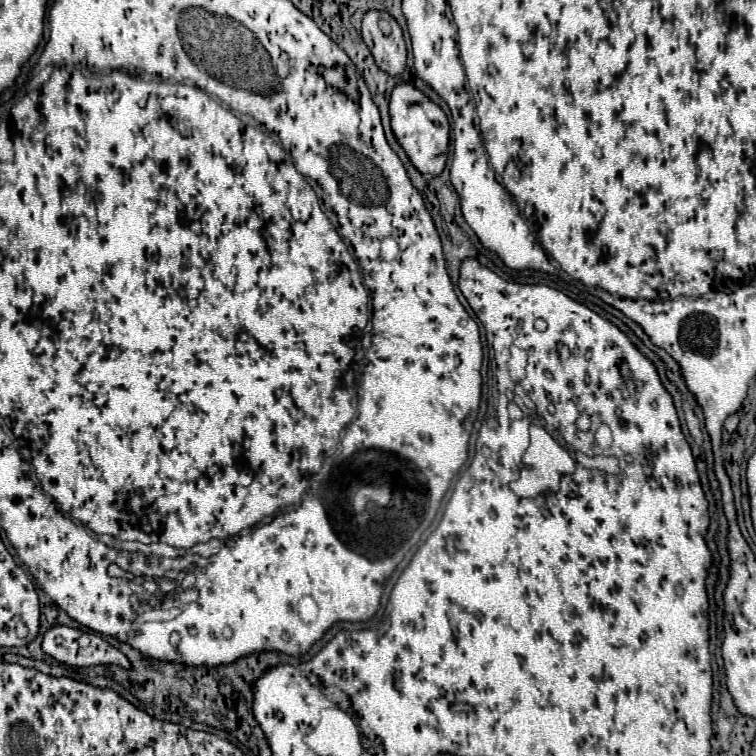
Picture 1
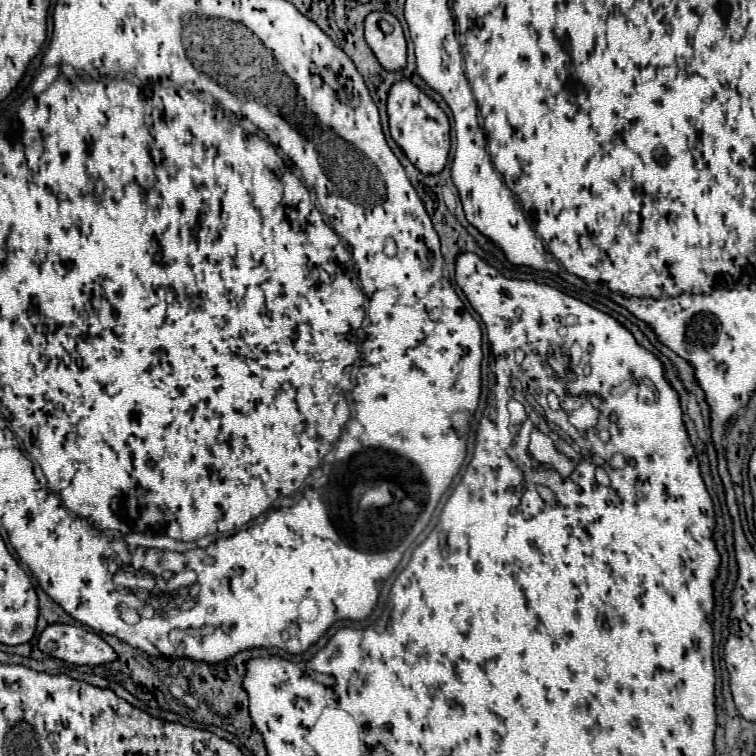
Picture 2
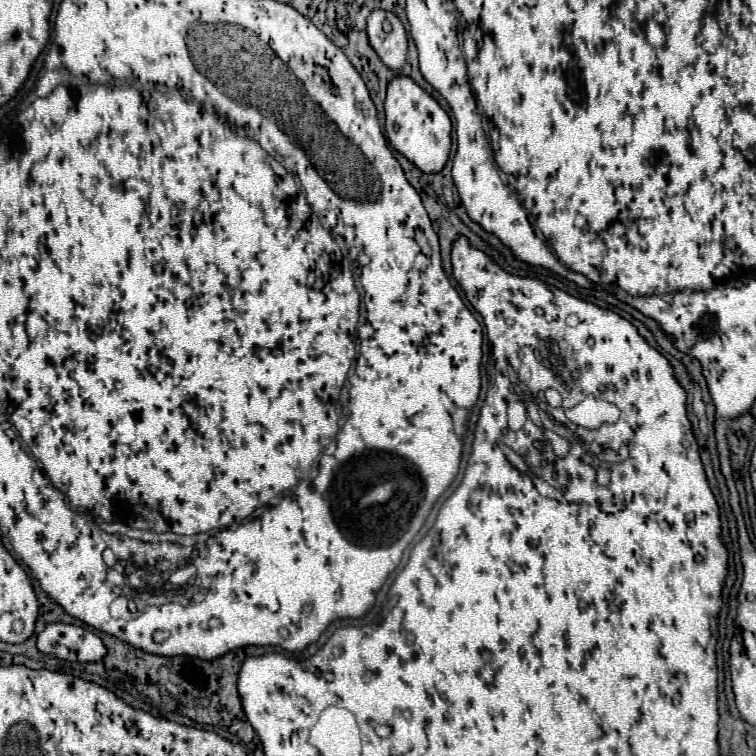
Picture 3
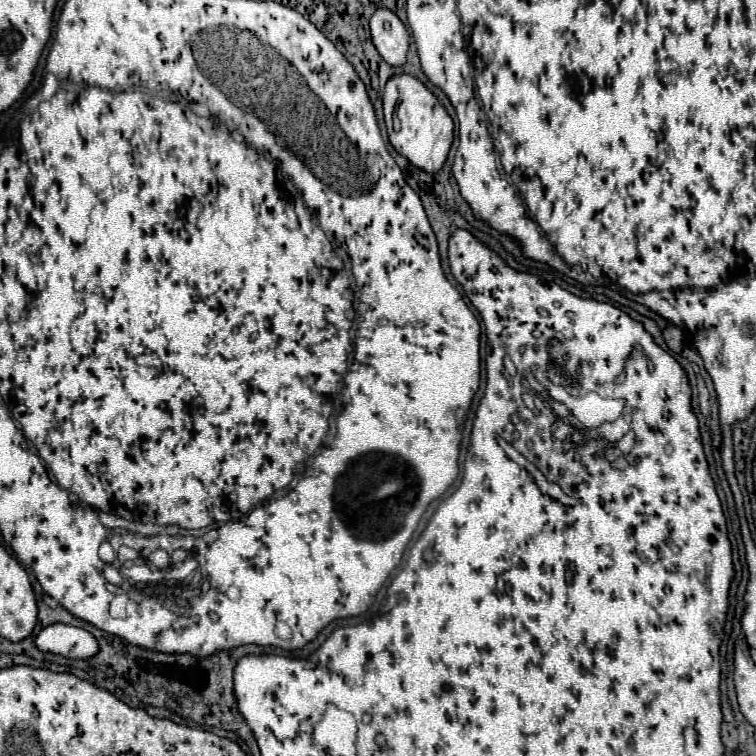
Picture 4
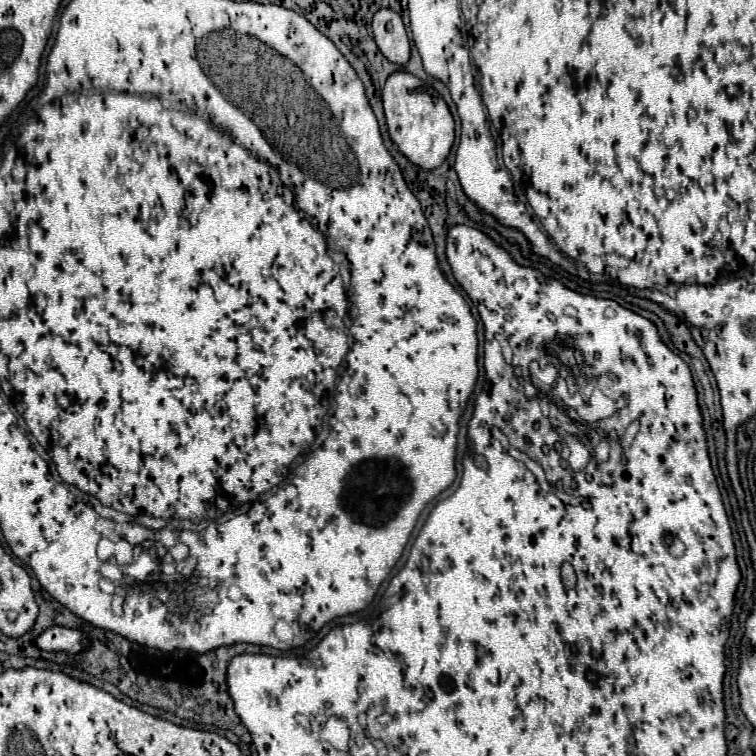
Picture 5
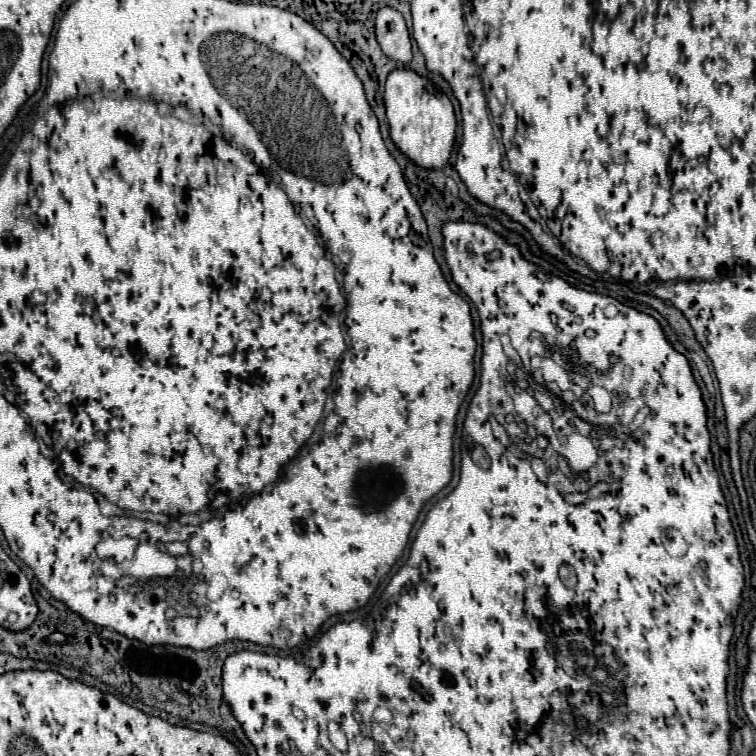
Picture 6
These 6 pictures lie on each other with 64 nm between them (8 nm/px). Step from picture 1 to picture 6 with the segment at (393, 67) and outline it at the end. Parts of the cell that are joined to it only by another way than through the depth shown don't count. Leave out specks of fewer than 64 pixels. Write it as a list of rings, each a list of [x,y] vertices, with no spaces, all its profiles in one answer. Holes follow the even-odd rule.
[[[382,8],[376,14],[376,38],[382,52],[398,64],[412,60],[412,44],[402,14],[394,8]]]

